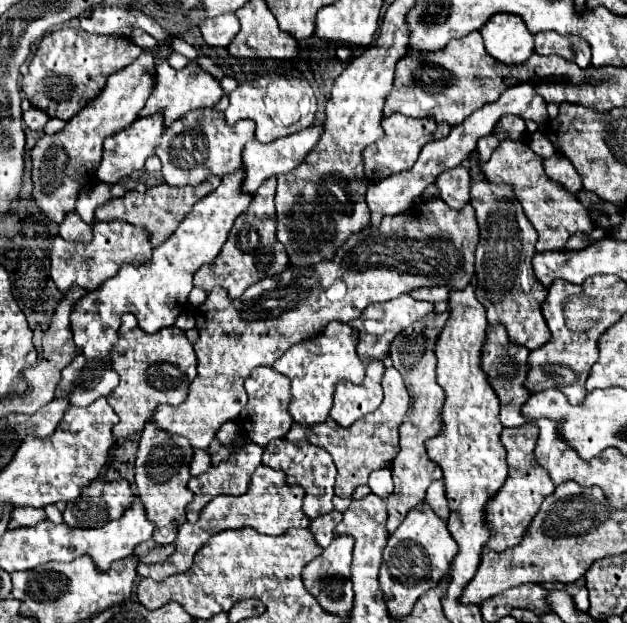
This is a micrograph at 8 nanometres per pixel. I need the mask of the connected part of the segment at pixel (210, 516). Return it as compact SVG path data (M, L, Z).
M259 466L253 472L251 484L249 484L249 492L243 496L217 496L213 498L203 510L201 516L195 524L181 524L179 526L179 534L175 540L175 552L163 562L163 564L139 564L137 572L139 576L145 578L153 578L157 582L165 580L167 576L185 572L191 568L193 564L193 556L195 552L217 532L229 530L229 528L253 528L261 534L285 534L289 528L307 528L309 526L309 518L305 518L301 504L303 504L303 490L301 486L291 486L285 482L285 474L281 470L273 470L269 466Z

